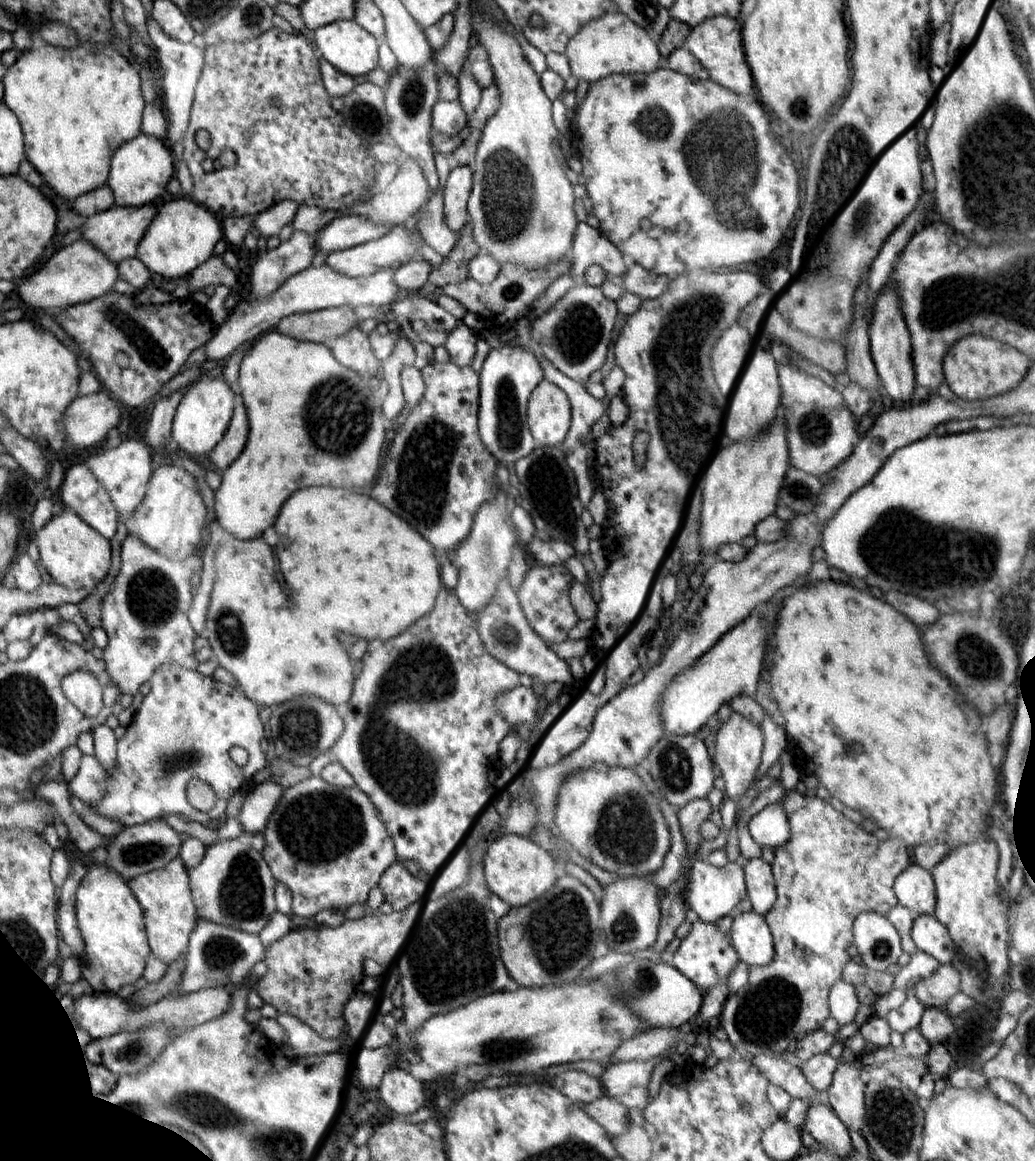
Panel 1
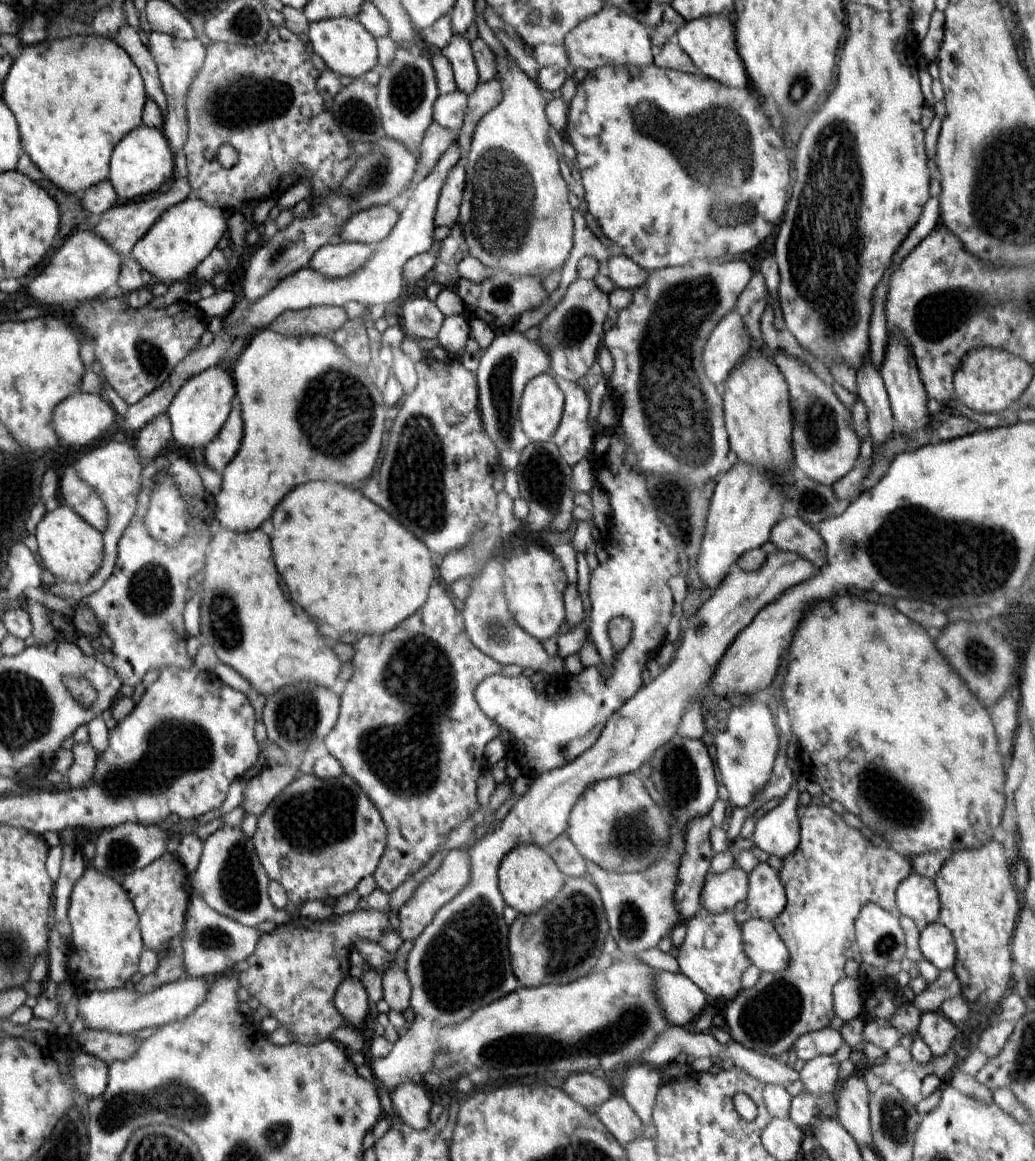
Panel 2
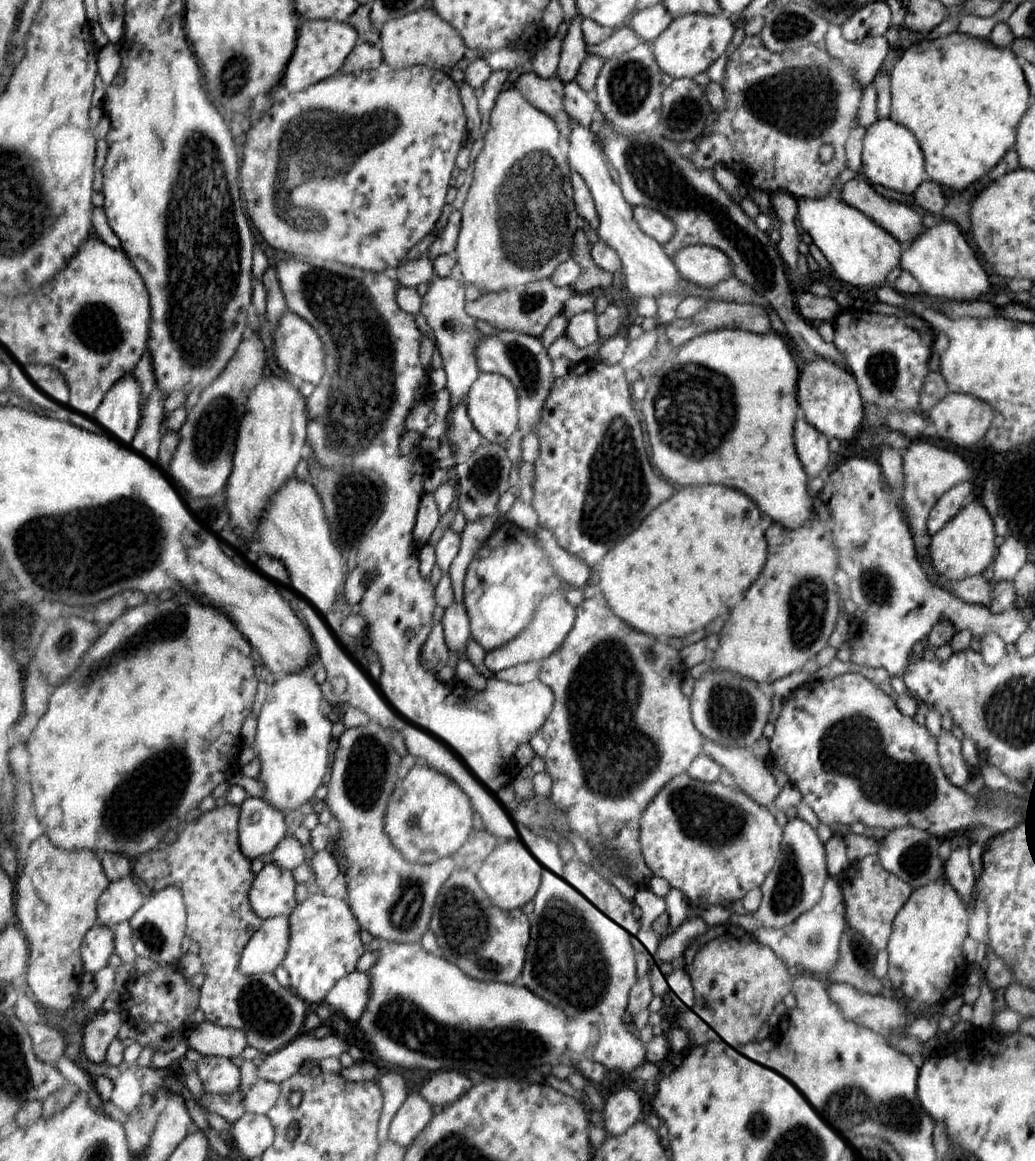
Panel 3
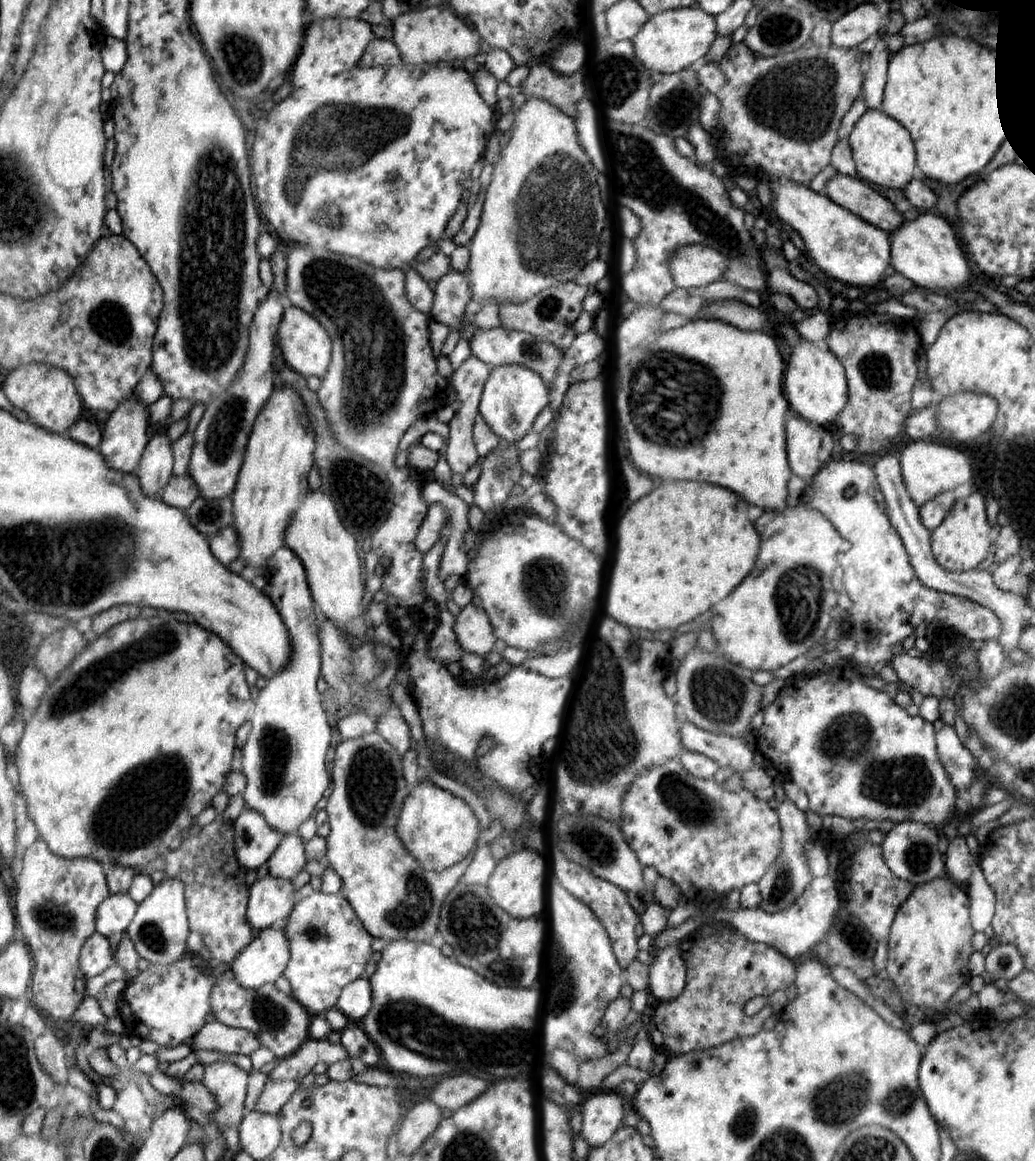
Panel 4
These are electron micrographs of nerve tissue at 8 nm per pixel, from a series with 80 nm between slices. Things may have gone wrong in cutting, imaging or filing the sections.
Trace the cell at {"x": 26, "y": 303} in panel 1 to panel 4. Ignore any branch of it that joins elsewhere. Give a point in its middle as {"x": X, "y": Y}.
{"x": 923, "y": 249}

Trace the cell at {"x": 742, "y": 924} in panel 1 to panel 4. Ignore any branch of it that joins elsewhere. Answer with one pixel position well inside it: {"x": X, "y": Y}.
{"x": 264, "y": 959}

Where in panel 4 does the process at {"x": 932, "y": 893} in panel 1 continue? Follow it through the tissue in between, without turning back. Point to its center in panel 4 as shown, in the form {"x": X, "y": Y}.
{"x": 115, "y": 913}

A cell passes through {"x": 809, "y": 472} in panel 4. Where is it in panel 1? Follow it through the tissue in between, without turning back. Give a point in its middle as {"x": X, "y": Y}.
{"x": 230, "y": 448}

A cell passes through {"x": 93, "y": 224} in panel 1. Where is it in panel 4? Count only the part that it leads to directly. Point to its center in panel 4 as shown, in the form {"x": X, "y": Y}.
{"x": 849, "y": 193}

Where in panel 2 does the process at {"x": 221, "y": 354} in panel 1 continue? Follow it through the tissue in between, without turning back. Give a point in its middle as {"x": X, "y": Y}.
{"x": 381, "y": 281}

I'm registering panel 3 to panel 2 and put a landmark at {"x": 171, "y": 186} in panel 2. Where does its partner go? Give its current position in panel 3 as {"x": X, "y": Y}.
{"x": 862, "y": 187}

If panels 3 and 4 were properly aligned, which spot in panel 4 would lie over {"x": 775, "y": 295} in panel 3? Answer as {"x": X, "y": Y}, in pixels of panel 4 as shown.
{"x": 761, "y": 293}

